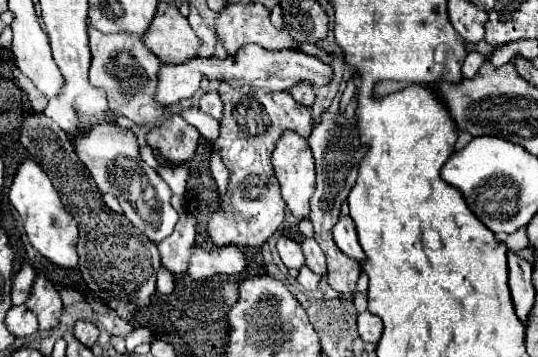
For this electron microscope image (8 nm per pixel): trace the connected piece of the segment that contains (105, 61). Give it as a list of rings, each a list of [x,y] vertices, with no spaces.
[[[88,27],[88,35],[92,49],[90,83],[106,91],[110,111],[142,125],[162,123],[166,119],[166,111],[162,105],[154,101],[160,59],[142,43],[142,39],[138,39],[138,35],[126,35],[126,33],[106,35],[96,27]]]

